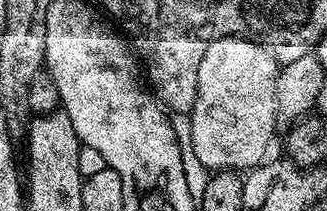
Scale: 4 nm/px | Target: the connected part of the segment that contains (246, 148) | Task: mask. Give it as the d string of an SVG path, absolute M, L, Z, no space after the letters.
M223 37L207 48L201 67L197 67L197 99L189 116L193 155L197 155L208 171L250 171L264 164L267 148L277 134L275 88L279 67L280 62L266 45L245 37Z

